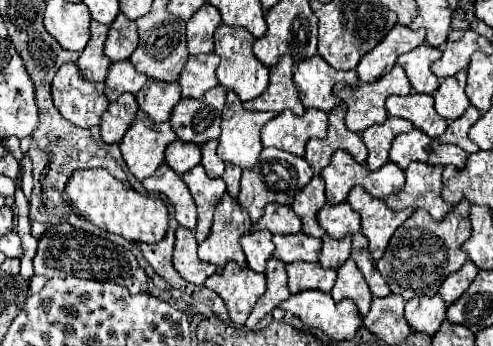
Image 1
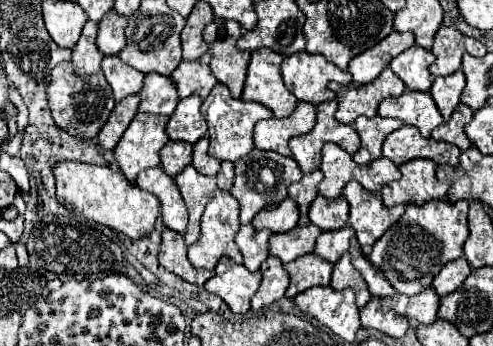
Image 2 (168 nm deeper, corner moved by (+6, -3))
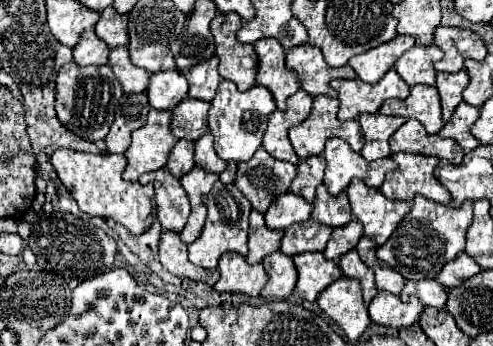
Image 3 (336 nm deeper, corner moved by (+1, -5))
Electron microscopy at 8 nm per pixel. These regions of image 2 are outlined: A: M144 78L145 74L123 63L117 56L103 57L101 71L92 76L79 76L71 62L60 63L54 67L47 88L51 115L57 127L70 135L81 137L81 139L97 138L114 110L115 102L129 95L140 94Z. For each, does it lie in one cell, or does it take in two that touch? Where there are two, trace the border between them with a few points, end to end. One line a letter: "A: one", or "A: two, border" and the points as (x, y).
A: two, border (101, 69), (109, 85), (115, 101)

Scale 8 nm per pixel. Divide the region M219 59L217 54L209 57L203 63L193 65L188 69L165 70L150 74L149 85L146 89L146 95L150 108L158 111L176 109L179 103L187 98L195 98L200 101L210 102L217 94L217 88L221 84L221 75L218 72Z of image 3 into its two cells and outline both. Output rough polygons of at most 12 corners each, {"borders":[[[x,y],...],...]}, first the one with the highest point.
{"borders":[[[217,54],[180,69],[188,98],[210,102],[221,84]],[[178,70],[150,74],[150,108],[176,109],[188,98]]]}

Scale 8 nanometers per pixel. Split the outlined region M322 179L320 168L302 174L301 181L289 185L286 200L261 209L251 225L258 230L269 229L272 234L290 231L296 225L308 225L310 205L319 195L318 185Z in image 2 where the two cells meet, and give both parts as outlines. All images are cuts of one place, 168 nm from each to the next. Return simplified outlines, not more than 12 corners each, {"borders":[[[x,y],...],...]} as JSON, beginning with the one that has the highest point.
{"borders":[[[322,170],[302,174],[289,185],[299,208],[298,225],[310,222],[310,205],[319,195]],[[286,197],[261,209],[251,225],[284,233],[298,225],[299,208]]]}

